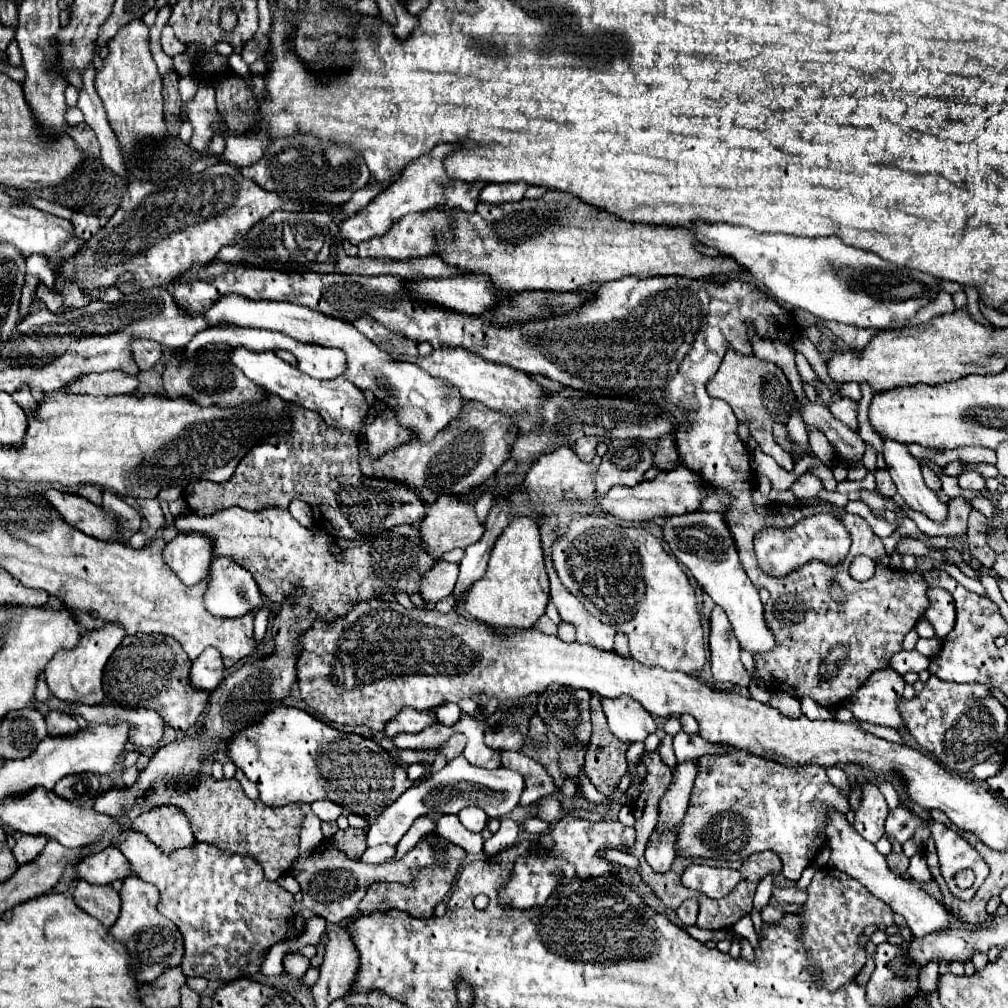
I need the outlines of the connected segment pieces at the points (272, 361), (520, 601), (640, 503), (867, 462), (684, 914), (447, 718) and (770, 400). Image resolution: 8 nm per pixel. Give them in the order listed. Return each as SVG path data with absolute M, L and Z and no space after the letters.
M236 347L230 351L230 359L248 379L252 379L260 387L264 387L268 393L274 393L274 395L282 397L284 401L292 401L310 411L320 413L320 417L326 421L326 425L336 427L336 429L348 429L358 437L358 441L362 445L366 445L362 427L364 427L366 417L370 415L370 407L368 407L362 391L358 387L354 387L354 383L350 383L348 379L344 379L344 377L338 377L332 381L312 379L312 377L304 375L298 367L292 367L290 363L282 361L274 351L254 353L250 349Z
M514 517L504 533L498 537L486 575L476 581L466 593L466 613L492 627L494 631L530 629L546 613L550 599L550 583L544 567L544 555L540 545L540 529L532 517Z
M676 465L668 473L658 473L652 481L642 481L636 487L612 487L600 501L594 501L610 515L626 521L644 521L656 517L672 517L696 511L706 497L706 487L702 487L702 479L690 471L686 465Z
M866 444L866 451L862 457L861 462L868 471L874 471L877 469L876 461L877 455L875 449L870 444Z
M688 899L680 905L680 909L676 911L678 913L678 919L684 923L684 925L696 925L696 915L698 915L698 903L694 899Z
M446 703L436 709L438 722L444 725L454 725L460 719L460 707L456 703Z
M726 351L720 369L706 383L706 389L712 397L722 399L732 407L738 423L744 423L750 429L750 435L758 441L760 449L766 455L774 457L778 465L784 467L786 471L792 471L794 459L772 437L772 425L788 423L788 419L794 413L794 403L796 403L796 395L778 365L758 359L754 355L746 357L746 355L738 355L738 351Z

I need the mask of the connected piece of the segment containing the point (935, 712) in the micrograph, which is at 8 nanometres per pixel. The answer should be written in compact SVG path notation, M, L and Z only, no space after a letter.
M930 677L924 691L910 701L900 699L898 709L910 735L944 767L956 773L966 773L978 761L996 753L998 741L1006 735L1006 707L978 683L948 683Z

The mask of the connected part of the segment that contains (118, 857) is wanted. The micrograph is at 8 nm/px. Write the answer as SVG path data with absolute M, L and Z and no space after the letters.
M106 847L96 855L90 853L76 865L76 881L84 879L92 885L108 885L116 879L126 879L128 875L132 875L130 863L116 847Z

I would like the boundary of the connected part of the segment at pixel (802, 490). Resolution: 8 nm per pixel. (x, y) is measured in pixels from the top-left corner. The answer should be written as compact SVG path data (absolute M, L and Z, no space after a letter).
M804 473L794 485L792 485L792 493L798 497L798 499L808 499L808 497L814 497L818 491L822 489L822 481L812 475L812 473Z

